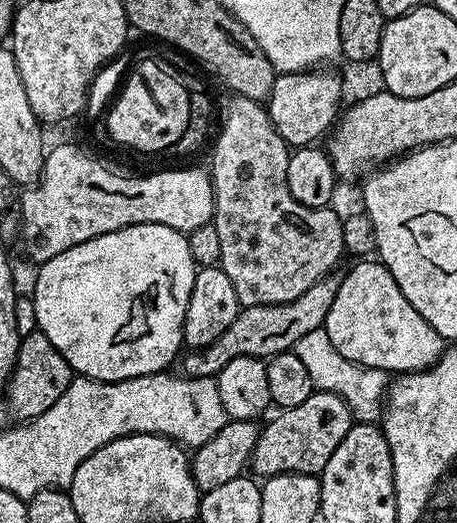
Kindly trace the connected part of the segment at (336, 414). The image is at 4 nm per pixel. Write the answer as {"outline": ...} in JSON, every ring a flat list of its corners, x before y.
{"outline":[[314,390,308,401,277,412,278,416,258,432,256,449,252,449,250,467,255,476,269,477,284,473,321,476,328,457,336,453,336,445,344,441,352,425,352,416,342,396]]}

